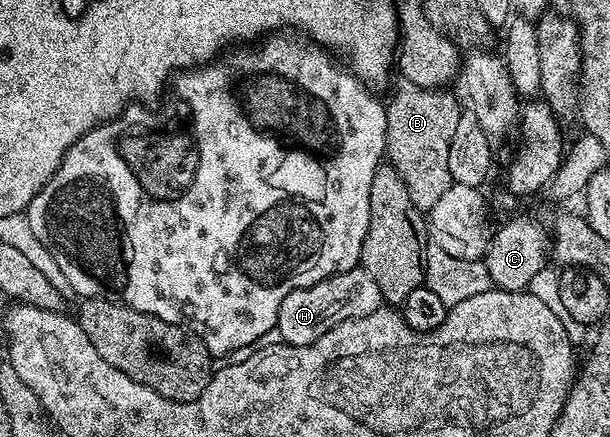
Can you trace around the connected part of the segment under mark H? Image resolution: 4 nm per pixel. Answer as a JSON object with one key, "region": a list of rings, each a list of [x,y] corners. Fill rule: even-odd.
{"region":[[[361,267],[334,273],[309,287],[289,291],[281,299],[281,311],[277,311],[277,333],[289,345],[311,345],[321,335],[349,319],[361,319],[361,315],[373,315],[384,304],[377,283]]]}

